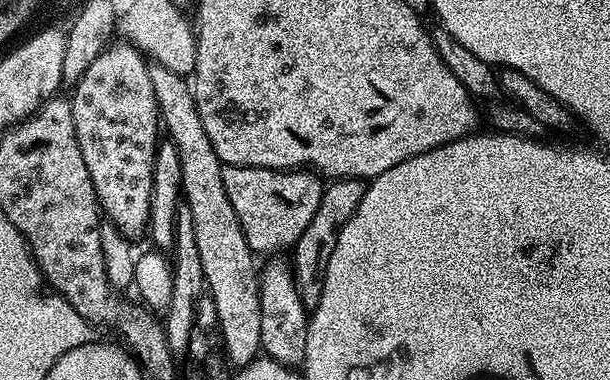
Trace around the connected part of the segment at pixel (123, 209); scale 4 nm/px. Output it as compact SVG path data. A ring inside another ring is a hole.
M118 41L114 47L113 44L106 46L99 57L87 65L83 77L71 91L75 137L79 141L79 153L83 153L83 165L87 165L87 173L95 189L98 208L102 216L117 227L119 234L130 241L144 236L149 225L151 173L159 142L158 109L148 67L146 56L136 47Z

